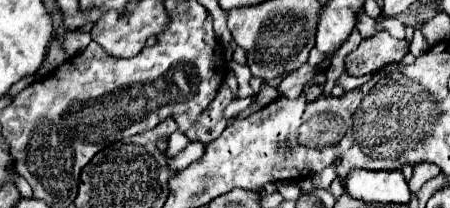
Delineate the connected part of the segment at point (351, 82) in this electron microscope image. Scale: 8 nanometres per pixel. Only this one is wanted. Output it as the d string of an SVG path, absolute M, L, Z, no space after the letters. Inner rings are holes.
M374 72L366 74L360 77L349 76L347 73L343 73L342 76L337 80L336 84L342 86L344 93L347 93L355 88L358 88L368 82L373 76Z

